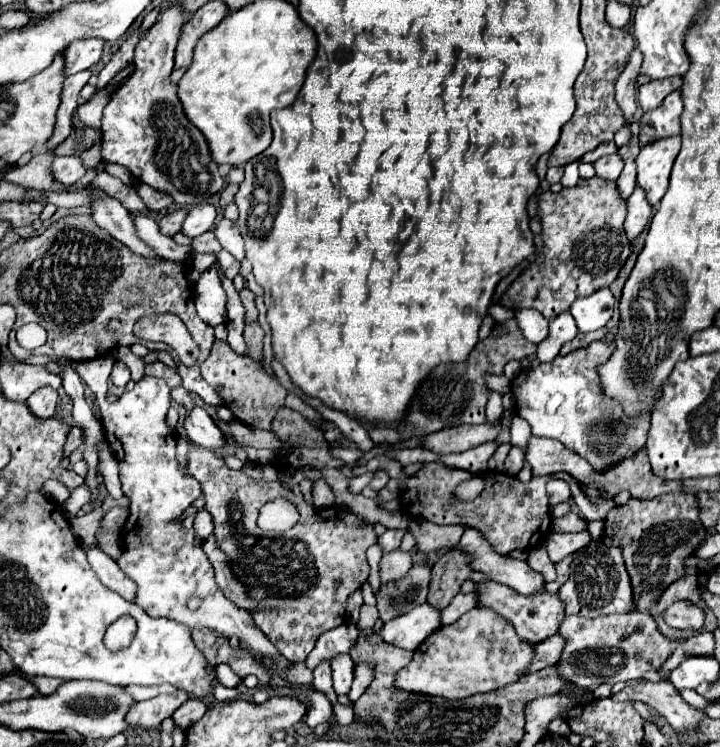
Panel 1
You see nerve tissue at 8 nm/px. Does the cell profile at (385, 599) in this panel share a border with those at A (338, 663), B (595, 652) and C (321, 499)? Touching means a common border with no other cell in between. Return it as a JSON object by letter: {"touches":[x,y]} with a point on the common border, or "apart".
{"A":"apart","B":"apart","C":"apart"}

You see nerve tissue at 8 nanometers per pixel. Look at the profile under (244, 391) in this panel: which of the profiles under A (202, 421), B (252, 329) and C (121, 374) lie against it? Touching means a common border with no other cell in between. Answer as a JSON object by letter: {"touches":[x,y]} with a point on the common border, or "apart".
{"A":"apart","B":{"touches":[253,360]},"C":"apart"}

